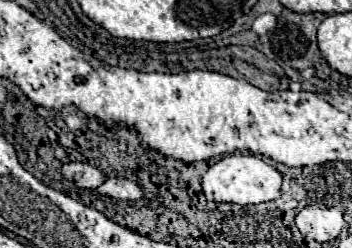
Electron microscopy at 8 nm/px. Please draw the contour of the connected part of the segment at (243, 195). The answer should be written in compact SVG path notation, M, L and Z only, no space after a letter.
M254 154L224 156L220 162L210 166L208 172L202 176L202 192L206 200L232 202L232 204L242 204L242 206L276 200L280 196L280 186L282 186L280 172Z

